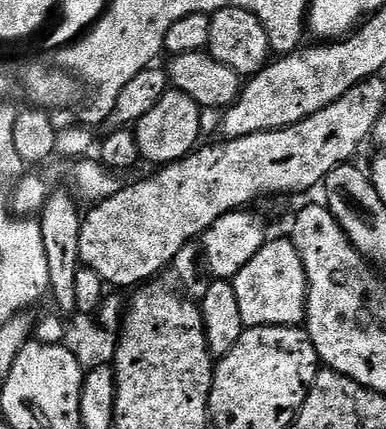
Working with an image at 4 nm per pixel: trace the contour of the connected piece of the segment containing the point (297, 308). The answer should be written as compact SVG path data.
M287 237L265 242L258 256L236 273L234 285L245 327L300 326L305 321L307 276L303 261Z

